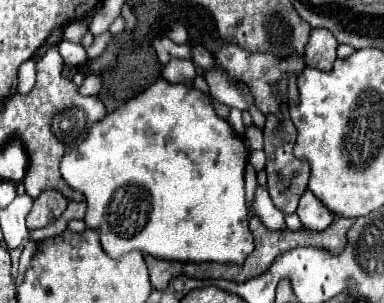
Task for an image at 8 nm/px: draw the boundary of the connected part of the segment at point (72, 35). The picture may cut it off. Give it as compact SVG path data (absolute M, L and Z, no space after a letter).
M74 21L74 23L64 27L60 41L74 41L74 43L78 43L86 35L86 31L88 31L88 27L82 21Z

